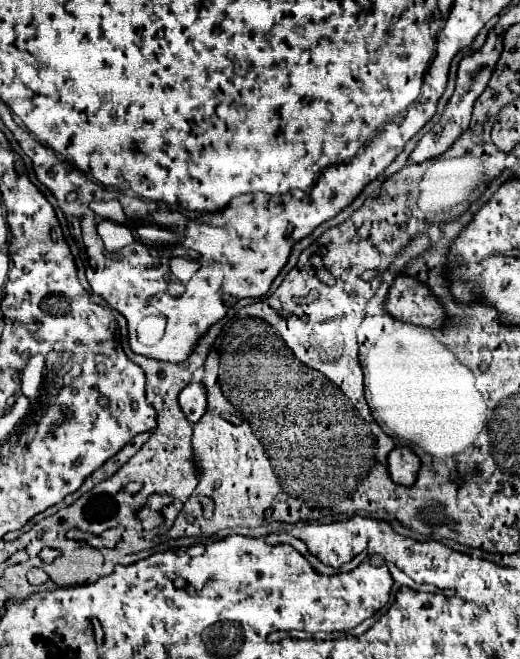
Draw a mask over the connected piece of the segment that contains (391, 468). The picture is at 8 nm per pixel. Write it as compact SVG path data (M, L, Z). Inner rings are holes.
M396 446L388 454L388 474L396 484L412 486L416 482L418 468L420 468L420 458L408 446Z

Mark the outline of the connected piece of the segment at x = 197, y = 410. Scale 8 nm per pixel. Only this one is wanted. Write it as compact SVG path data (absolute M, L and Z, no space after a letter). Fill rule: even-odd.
M190 382L178 396L180 408L190 422L198 422L206 412L206 388L202 382Z

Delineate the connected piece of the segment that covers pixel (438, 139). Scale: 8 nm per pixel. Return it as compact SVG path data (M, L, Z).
M496 34L494 38L486 38L486 44L478 52L462 58L460 68L458 68L458 80L456 80L458 90L448 100L438 124L428 134L424 134L420 138L420 142L416 144L416 148L410 154L410 162L420 164L420 162L426 162L430 158L436 158L436 156L444 154L454 144L454 140L468 128L470 116L472 116L472 106L474 106L476 98L484 92L484 88L486 88L486 84L488 84L488 80L490 80L490 76L492 76L492 72L496 68L500 52L502 52L502 38L500 38L500 34Z

